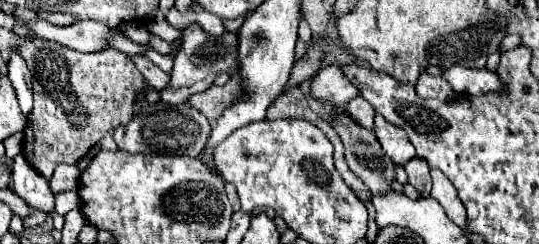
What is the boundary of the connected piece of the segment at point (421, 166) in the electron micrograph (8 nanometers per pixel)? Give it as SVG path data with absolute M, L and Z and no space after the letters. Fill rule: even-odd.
M412 158L404 164L406 174L410 184L422 194L422 196L430 196L432 190L432 180L430 180L430 166L428 162L424 162L424 158Z

